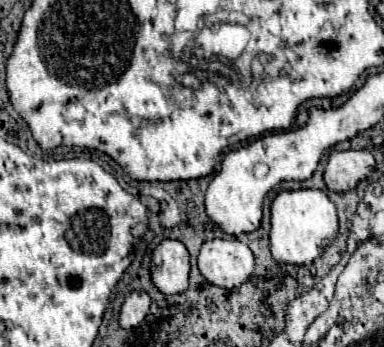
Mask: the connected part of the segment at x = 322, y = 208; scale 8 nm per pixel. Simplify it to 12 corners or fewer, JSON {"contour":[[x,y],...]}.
{"contour":[[320,189],[270,203],[276,261],[308,265],[338,233]]}

